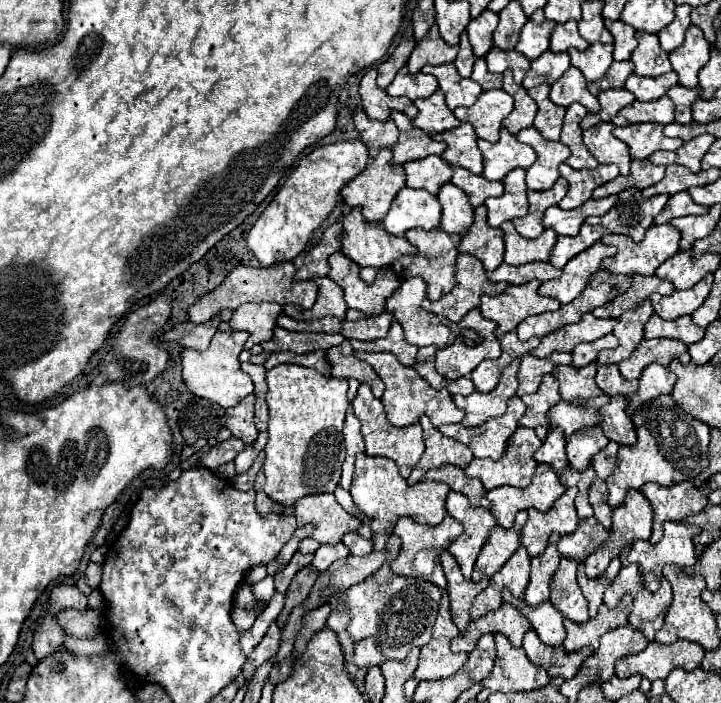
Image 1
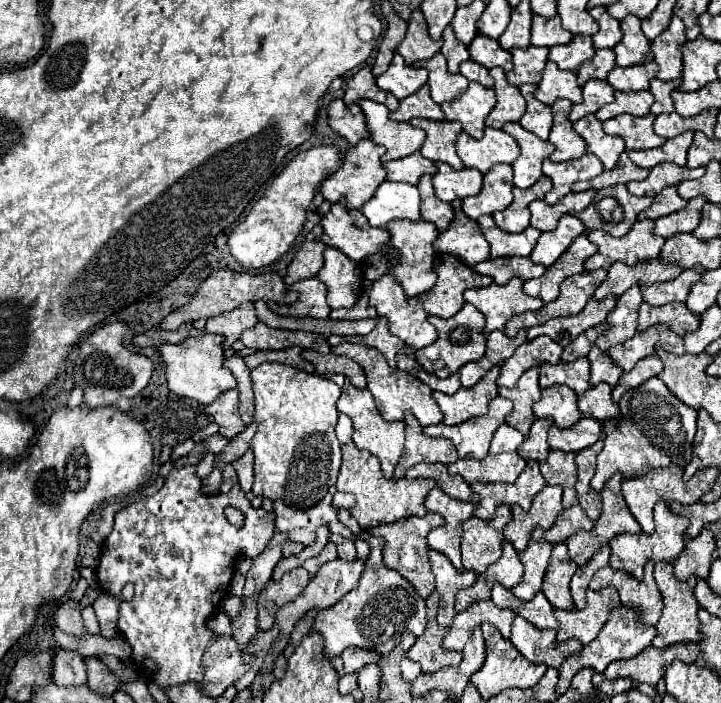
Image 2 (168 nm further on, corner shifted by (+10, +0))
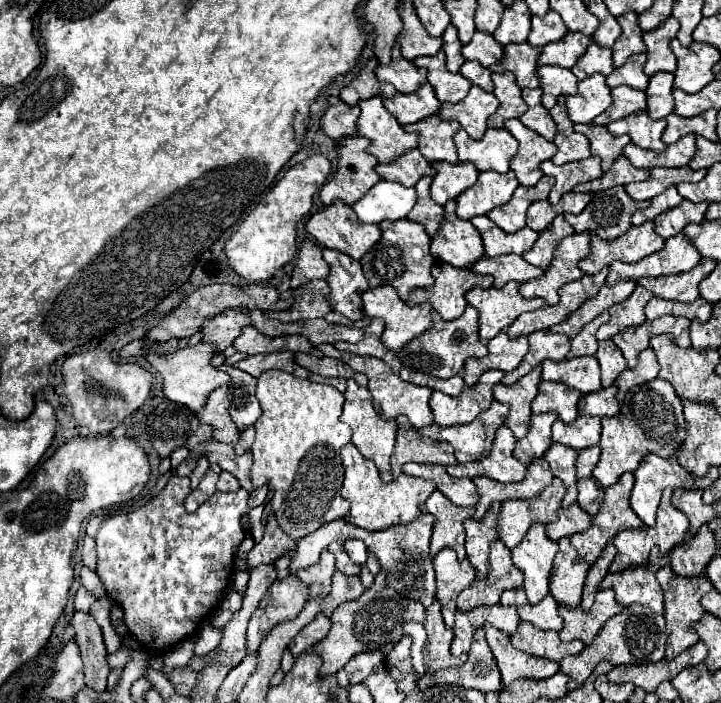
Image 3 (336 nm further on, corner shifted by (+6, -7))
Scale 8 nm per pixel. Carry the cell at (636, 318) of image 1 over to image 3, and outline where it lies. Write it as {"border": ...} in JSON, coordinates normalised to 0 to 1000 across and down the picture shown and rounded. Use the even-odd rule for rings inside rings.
{"border":[[[882,405],[879,417],[865,428],[865,431],[854,431],[846,440],[846,457],[838,459],[827,479],[829,485],[840,485],[849,482],[852,477],[868,471],[871,465],[885,465],[896,457],[893,451],[893,434],[904,425],[907,420],[902,414],[896,414],[890,405]]]}

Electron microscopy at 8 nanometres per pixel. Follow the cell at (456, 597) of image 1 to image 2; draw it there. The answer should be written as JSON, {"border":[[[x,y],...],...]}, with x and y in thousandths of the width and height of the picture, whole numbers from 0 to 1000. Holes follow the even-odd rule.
{"border":[[[596,782],[594,785],[594,794],[596,794],[596,805],[599,805],[599,814],[605,819],[605,842],[610,845],[610,865],[607,865],[607,888],[616,890],[616,893],[624,893],[627,890],[627,882],[632,876],[632,868],[630,868],[630,848],[638,836],[646,836],[652,831],[657,831],[657,814],[635,814],[627,799],[613,788],[613,785],[605,785],[605,782]]]}

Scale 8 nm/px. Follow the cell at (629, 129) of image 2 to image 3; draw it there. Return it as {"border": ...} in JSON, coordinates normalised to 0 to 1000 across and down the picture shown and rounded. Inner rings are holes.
{"border":[[[879,161],[863,172],[852,172],[840,181],[849,192],[865,192],[871,189],[877,195],[877,203],[890,209],[890,212],[904,212],[904,215],[921,215],[924,206],[918,203],[918,186],[924,183],[924,172],[907,172],[896,161]]]}

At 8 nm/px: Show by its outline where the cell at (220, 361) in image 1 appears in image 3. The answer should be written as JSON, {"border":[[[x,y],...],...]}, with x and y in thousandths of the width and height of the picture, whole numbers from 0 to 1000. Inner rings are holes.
{"border":[[[275,488],[269,494],[258,494],[258,496],[247,496],[244,502],[239,505],[216,505],[216,502],[208,502],[202,511],[208,514],[208,519],[225,533],[227,539],[227,562],[230,568],[241,570],[241,573],[252,573],[258,579],[264,579],[266,585],[277,585],[288,568],[288,562],[308,550],[308,548],[316,548],[319,545],[319,536],[300,525],[294,519],[294,508],[300,502],[300,491],[291,491],[291,488]]]}

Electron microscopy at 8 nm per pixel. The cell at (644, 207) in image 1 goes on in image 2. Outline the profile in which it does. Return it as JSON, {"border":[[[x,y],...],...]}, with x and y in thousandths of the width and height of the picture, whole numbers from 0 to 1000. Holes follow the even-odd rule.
{"border":[[[865,262],[829,270],[818,293],[799,304],[813,324],[835,324],[849,336],[865,336],[882,316],[882,304],[896,299],[904,282],[882,282]]]}

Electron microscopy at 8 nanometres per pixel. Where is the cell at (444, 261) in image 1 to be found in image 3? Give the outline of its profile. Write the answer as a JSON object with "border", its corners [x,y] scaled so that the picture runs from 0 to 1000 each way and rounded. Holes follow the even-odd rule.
{"border":[[[555,312],[555,314],[530,314],[524,320],[530,326],[530,340],[499,368],[502,374],[502,385],[508,391],[508,397],[513,400],[513,408],[524,408],[530,403],[541,403],[558,428],[566,425],[569,414],[585,408],[599,408],[602,397],[599,397],[599,363],[596,363],[596,334],[588,329],[588,323],[583,317],[566,314],[566,312]]]}

